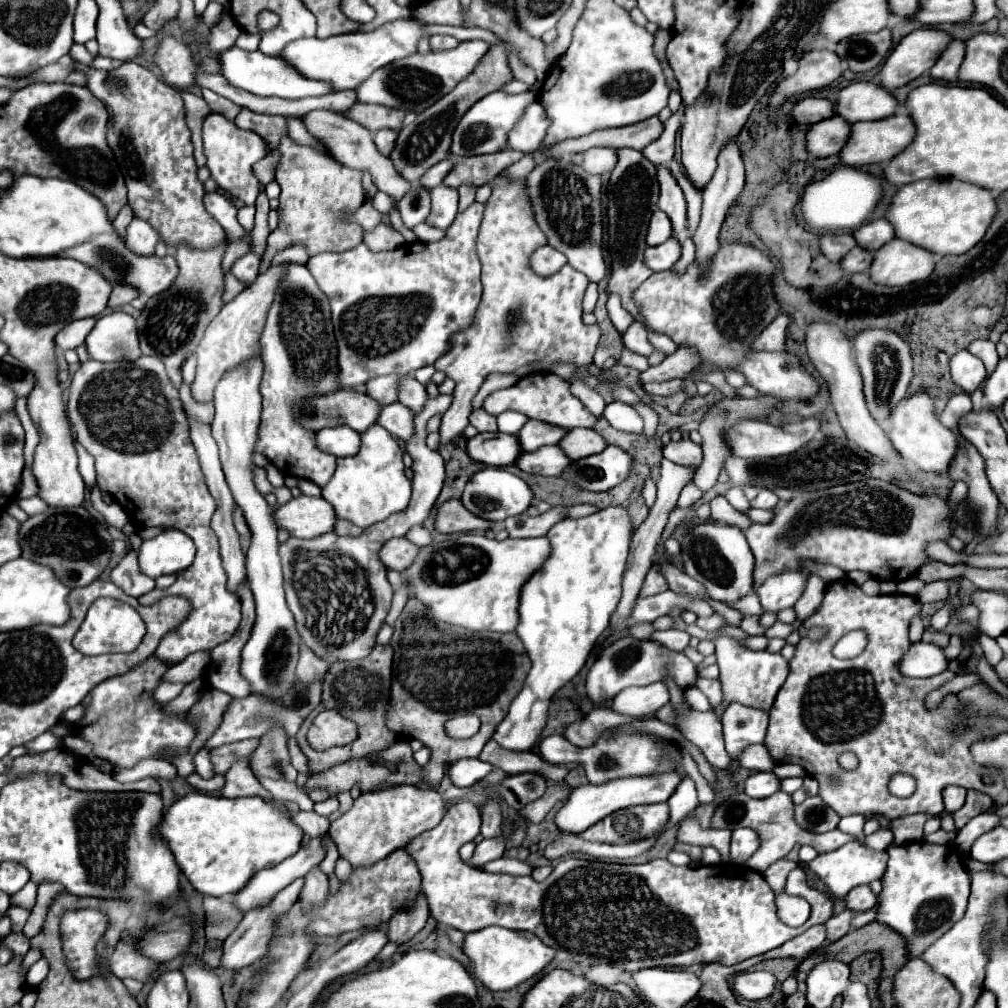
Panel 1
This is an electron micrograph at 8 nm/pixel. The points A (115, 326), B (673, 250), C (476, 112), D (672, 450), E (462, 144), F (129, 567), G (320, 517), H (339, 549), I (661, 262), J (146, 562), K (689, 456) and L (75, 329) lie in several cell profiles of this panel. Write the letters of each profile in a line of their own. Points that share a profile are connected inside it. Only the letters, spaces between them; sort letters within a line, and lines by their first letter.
A
B I
C E
D K
F
G
H
J
L

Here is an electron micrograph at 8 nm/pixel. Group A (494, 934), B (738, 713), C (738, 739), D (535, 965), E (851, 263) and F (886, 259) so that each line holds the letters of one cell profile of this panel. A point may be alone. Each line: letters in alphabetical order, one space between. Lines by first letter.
A D
B C
E
F

